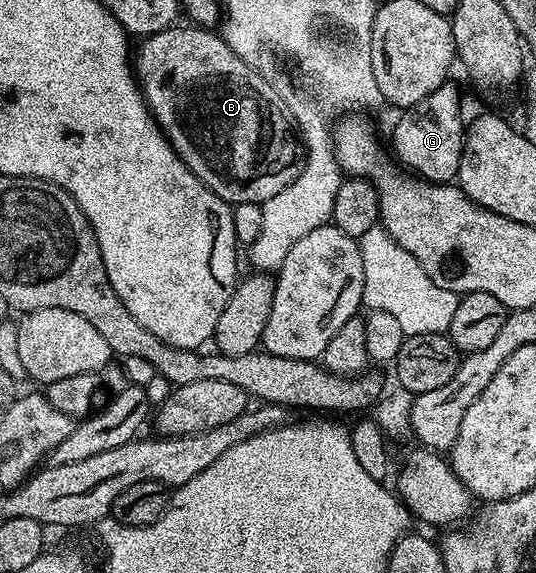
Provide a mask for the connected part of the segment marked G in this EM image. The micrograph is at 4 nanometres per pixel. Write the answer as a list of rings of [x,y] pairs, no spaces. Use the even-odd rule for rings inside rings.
[[[453,83],[440,85],[427,99],[404,110],[393,125],[392,156],[398,165],[422,181],[449,183],[459,171],[459,159],[465,149],[466,122],[461,122],[461,93]]]

